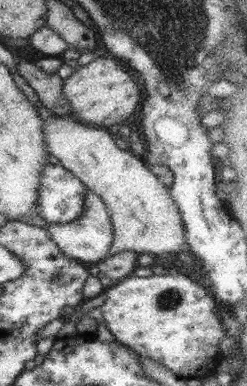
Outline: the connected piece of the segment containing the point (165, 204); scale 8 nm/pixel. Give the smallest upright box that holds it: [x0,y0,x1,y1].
[42,114,209,289]

